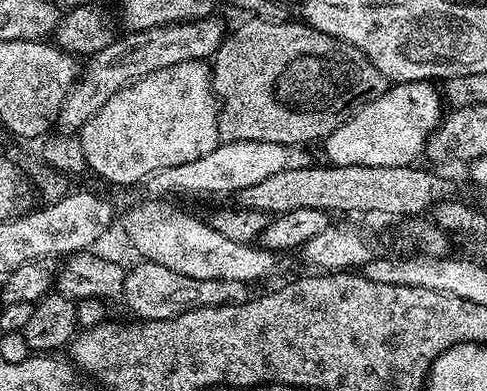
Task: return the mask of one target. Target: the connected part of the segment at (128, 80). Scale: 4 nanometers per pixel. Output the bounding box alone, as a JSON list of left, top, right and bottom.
[56,17,225,137]

